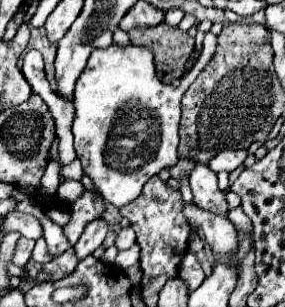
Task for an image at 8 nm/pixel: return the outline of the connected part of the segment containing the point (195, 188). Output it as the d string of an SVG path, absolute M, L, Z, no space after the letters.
M196 164L192 174L190 174L190 188L194 192L194 204L202 206L202 210L208 210L212 214L226 216L228 214L228 204L224 198L224 192L218 190L216 182L216 172L212 172L204 164Z

